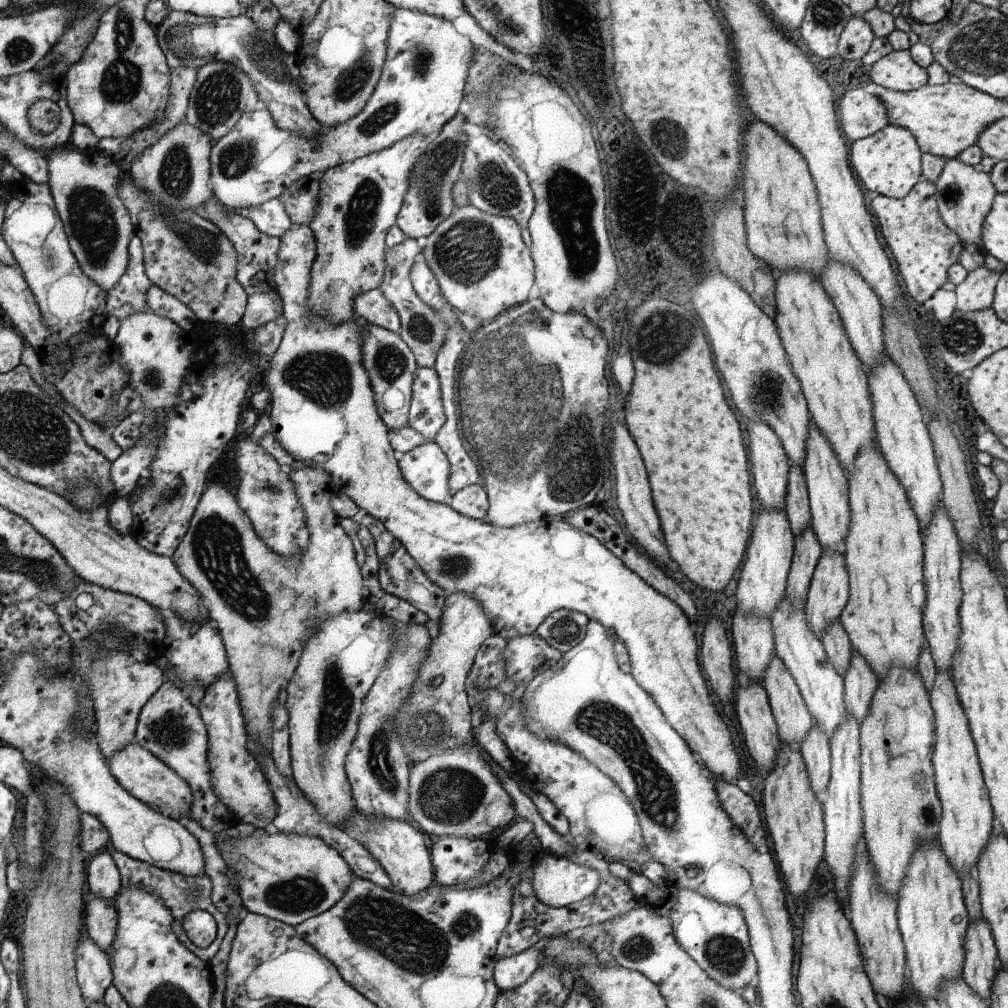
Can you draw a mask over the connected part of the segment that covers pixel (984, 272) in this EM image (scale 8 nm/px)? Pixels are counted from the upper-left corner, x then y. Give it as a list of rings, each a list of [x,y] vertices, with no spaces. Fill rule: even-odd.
[[[982,265],[967,274],[966,280],[956,286],[956,306],[962,312],[981,311],[993,303],[995,286],[1000,272]]]

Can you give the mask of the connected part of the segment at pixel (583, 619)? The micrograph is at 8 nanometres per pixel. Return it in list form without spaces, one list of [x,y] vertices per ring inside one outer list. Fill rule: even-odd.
[[[560,609],[553,612],[536,632],[554,648],[567,653],[577,647],[587,635],[587,624],[590,619],[578,611]]]

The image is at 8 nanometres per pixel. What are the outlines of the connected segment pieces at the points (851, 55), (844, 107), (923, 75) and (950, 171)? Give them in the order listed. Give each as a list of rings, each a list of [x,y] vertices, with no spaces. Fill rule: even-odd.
[[[852,16],[840,35],[837,53],[846,60],[860,60],[868,52],[875,37],[866,20]]]
[[[866,89],[847,91],[840,104],[840,122],[850,140],[863,139],[889,125],[887,108]]]
[[[909,49],[892,50],[871,66],[868,80],[893,91],[906,92],[924,86],[928,73],[912,58]]]
[[[954,157],[947,159],[935,185],[939,213],[944,224],[958,234],[967,248],[973,244],[981,250],[982,223],[991,209],[993,198],[998,193],[992,184],[989,173],[980,172],[974,168],[974,165]]]

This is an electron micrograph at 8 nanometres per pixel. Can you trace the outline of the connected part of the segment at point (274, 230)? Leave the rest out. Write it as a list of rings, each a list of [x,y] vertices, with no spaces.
[[[279,198],[272,199],[260,207],[224,208],[226,208],[226,213],[229,217],[240,215],[243,218],[250,219],[258,227],[260,232],[271,237],[278,237],[279,239],[293,225],[287,210],[279,201]]]

